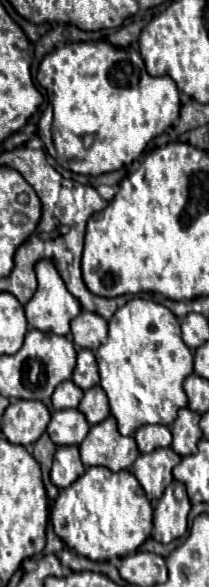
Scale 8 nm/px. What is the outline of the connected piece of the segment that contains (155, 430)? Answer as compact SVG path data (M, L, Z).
M143 425L135 433L135 441L141 453L151 453L155 449L163 449L171 445L171 431L165 425Z

